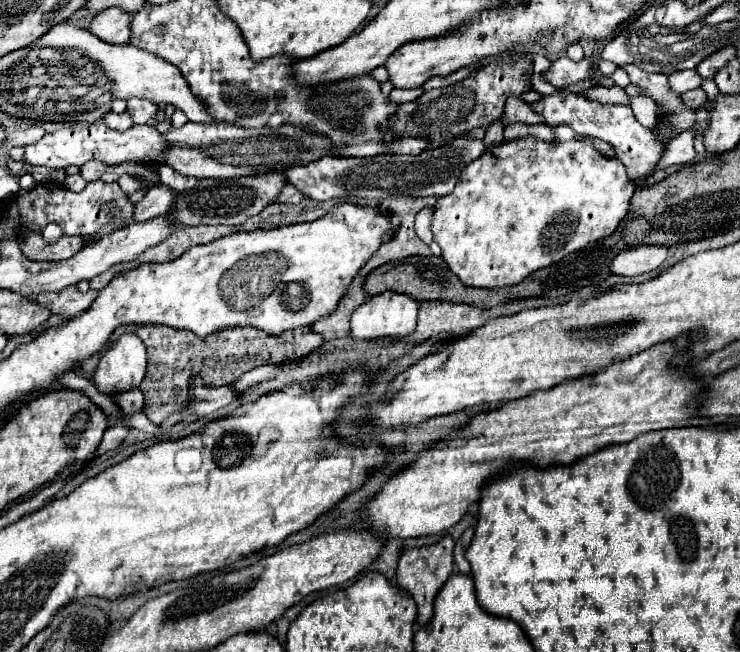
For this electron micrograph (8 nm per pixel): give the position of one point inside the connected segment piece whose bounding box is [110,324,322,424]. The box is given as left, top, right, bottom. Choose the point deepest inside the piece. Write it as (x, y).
(173, 355)

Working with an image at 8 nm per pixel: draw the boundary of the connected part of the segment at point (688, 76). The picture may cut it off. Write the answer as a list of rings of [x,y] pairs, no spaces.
[[[684,70],[684,72],[674,72],[668,76],[670,80],[670,88],[678,94],[684,94],[688,90],[700,88],[702,84],[702,76],[696,70]]]

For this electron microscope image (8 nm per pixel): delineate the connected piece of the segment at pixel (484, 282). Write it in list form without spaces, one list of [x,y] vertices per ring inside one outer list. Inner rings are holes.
[[[524,136],[488,148],[462,170],[456,188],[434,204],[432,236],[442,248],[444,262],[464,284],[484,288],[512,286],[534,270],[560,262],[564,256],[614,234],[628,214],[634,190],[636,186],[628,180],[624,164],[618,158],[602,156],[590,142],[542,142],[534,136]],[[566,216],[572,218],[570,224],[558,224]]]

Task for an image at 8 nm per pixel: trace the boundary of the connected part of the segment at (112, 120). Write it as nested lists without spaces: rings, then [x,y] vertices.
[[[106,112],[104,114],[104,124],[112,130],[118,130],[118,132],[124,132],[132,126],[132,118],[128,116],[128,112],[122,112],[122,114],[114,114],[114,112]]]

